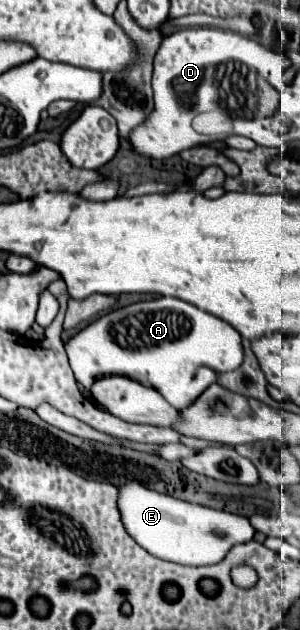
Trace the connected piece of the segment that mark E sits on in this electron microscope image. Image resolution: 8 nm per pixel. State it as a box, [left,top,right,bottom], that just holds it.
[115,480,255,566]

